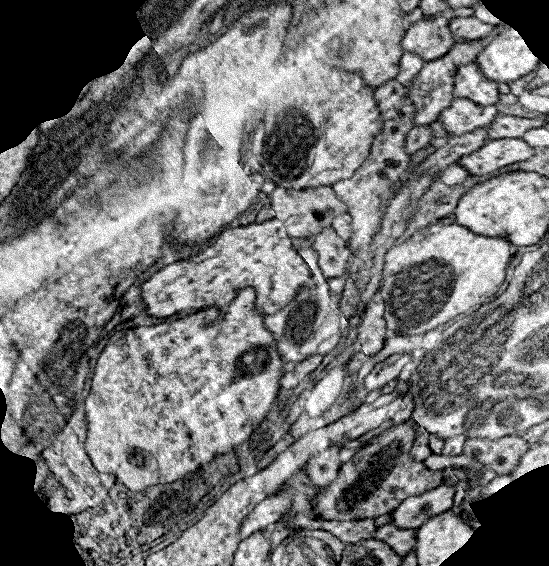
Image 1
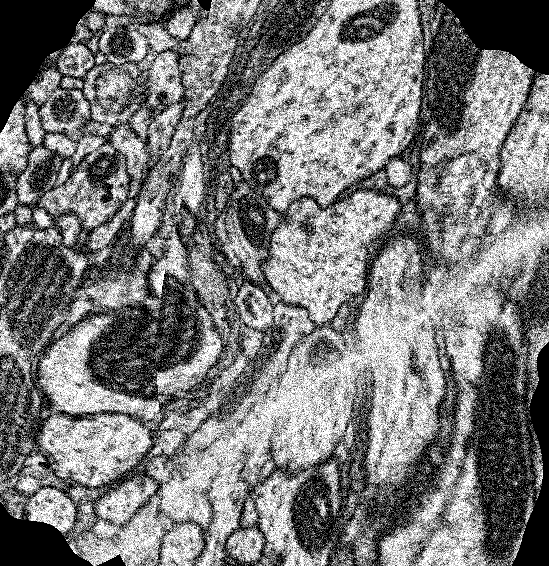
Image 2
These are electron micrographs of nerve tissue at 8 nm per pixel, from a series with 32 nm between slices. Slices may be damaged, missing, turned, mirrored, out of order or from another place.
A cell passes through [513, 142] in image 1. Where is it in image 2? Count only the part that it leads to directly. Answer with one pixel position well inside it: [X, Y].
[115, 507]

